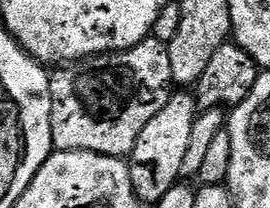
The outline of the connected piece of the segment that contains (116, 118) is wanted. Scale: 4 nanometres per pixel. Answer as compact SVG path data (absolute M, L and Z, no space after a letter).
M151 36L128 50L99 55L94 64L61 65L50 74L53 147L127 159L142 136L142 128L166 108L173 93L165 43Z

